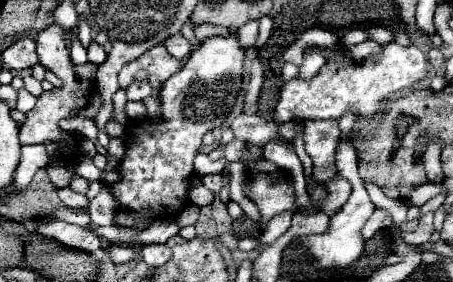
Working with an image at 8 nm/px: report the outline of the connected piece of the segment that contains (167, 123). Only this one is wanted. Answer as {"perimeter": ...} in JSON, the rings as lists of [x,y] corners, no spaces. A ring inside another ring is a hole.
{"perimeter":[[[236,32],[206,38],[186,58],[182,70],[164,82],[160,92],[164,120],[126,126],[132,142],[128,144],[124,160],[118,166],[122,180],[114,184],[114,196],[120,206],[138,212],[148,210],[142,212],[146,218],[160,218],[180,212],[188,200],[184,180],[192,174],[192,160],[202,146],[202,136],[224,126],[236,98],[240,96],[244,82],[244,60],[246,48],[240,46]]]}

